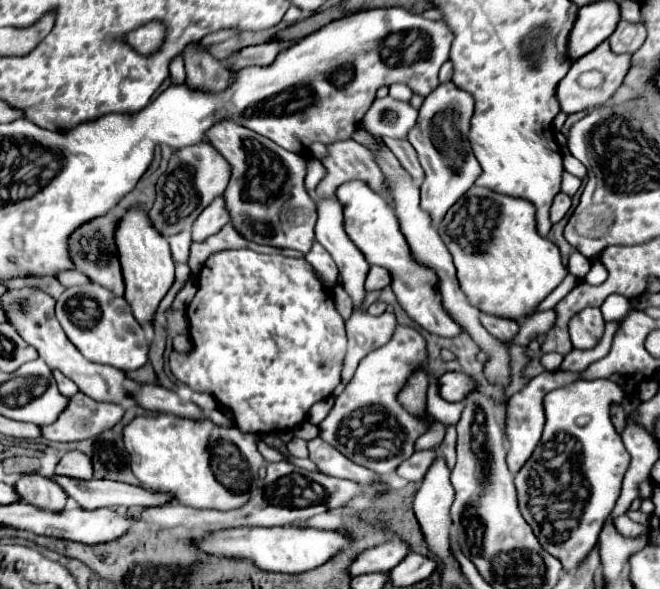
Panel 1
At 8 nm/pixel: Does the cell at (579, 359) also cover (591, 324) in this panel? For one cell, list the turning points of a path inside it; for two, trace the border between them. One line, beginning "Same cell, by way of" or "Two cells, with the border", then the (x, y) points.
Two cells, with the border (573, 347), (579, 348), (580, 350), (589, 350), (595, 348), (598, 345), (598, 342), (602, 339), (605, 330), (605, 323)

